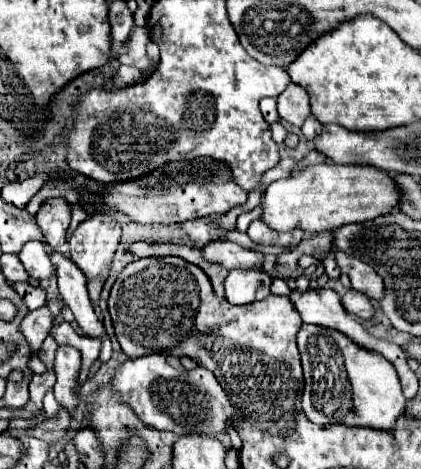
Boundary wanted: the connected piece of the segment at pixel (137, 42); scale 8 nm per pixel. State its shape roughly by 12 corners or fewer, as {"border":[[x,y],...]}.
{"border":[[143,29],[129,37],[129,53],[113,57],[123,65],[137,65],[153,73],[159,63],[147,57]]}

